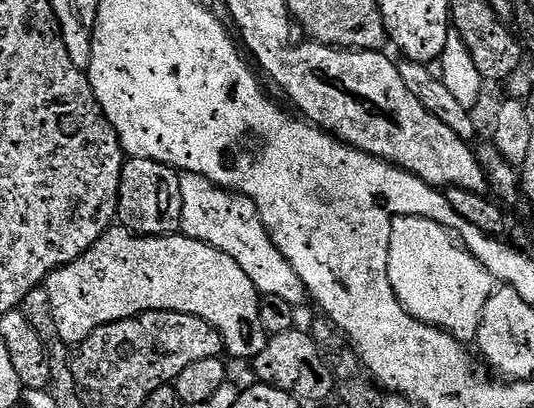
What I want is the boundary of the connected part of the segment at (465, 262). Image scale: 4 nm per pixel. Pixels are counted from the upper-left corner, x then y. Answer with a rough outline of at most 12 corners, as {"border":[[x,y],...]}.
{"border":[[403,213],[387,237],[412,325],[476,330],[495,279],[453,225]]}

